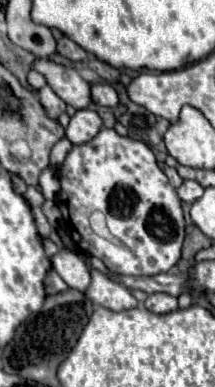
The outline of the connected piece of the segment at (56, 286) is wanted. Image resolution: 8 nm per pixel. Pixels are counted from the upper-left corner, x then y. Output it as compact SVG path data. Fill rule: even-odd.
M50 270L50 272L48 272L44 284L46 284L46 294L58 294L58 292L62 292L62 290L68 288L66 282L58 276L56 270Z

